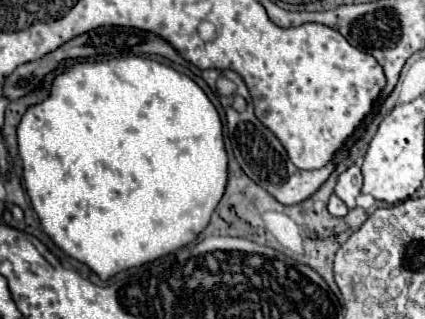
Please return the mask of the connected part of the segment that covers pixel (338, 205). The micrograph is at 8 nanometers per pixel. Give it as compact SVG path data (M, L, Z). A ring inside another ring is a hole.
M331 195L331 199L329 199L329 213L333 215L333 217L345 217L347 215L347 207L345 207L345 203L341 203L341 199L337 197L337 195Z

